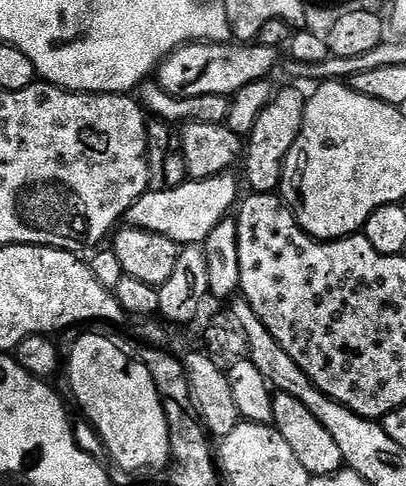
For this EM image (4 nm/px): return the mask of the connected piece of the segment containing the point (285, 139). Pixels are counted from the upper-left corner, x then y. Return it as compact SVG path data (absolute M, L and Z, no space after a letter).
M281 87L274 93L272 100L256 125L245 140L245 165L247 164L247 184L255 194L271 194L283 183L283 167L287 161L289 150L293 150L293 142L297 142L297 134L301 134L303 115L307 109L304 93L295 88Z

